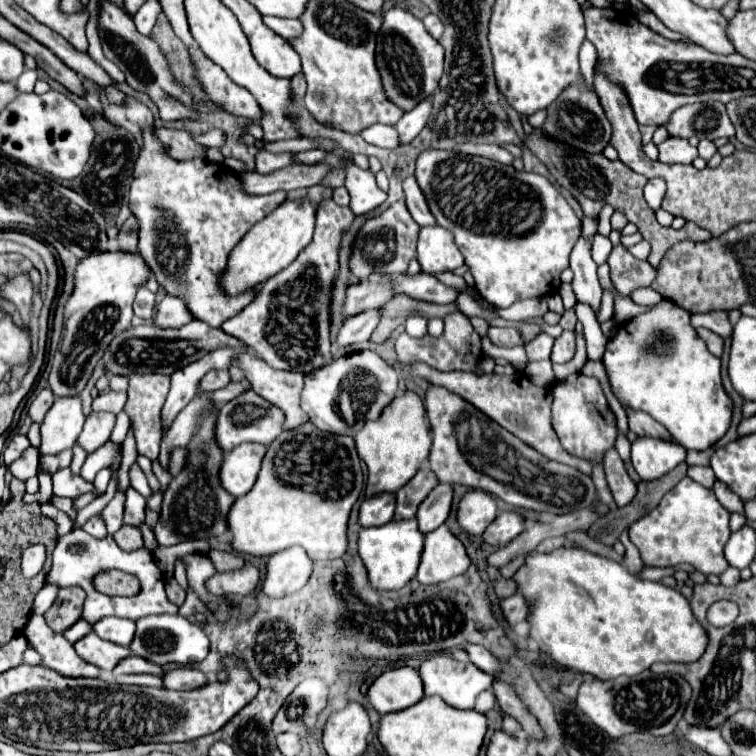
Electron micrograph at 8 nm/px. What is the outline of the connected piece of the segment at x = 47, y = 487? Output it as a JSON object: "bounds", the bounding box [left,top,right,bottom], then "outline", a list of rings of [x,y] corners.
{"bounds":[24,471,53,504],"outline":[[[38,471],[38,478],[41,478],[39,480],[40,487],[38,493],[34,495],[29,495],[28,493],[25,493],[24,495],[24,501],[25,502],[39,502],[40,504],[49,502],[51,497],[53,496],[52,491],[52,481],[51,477],[47,473],[39,472]]]}

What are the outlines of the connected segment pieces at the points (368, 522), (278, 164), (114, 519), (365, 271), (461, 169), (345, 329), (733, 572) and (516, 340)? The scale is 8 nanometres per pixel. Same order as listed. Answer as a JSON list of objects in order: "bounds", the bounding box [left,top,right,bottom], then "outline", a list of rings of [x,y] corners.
[{"bounds":[358,494,396,528],"outline":[[[380,494],[380,496],[372,496],[372,498],[364,500],[360,506],[358,524],[362,528],[388,524],[394,516],[394,504],[396,504],[394,494]]]},{"bounds":[254,148,298,174],"outline":[[[262,148],[262,150],[258,150],[258,154],[256,154],[256,158],[254,158],[255,169],[261,174],[269,174],[285,166],[294,166],[294,164],[298,164],[298,162],[294,160],[294,156],[296,156],[296,152],[272,154],[272,152],[268,152],[268,150]]]},{"bounds":[102,492,124,534],"outline":[[[116,492],[112,502],[102,510],[102,516],[108,526],[108,534],[114,534],[122,526],[122,512],[124,512],[124,494]]]},{"bounds":[350,200,420,278],"outline":[[[404,200],[394,202],[380,216],[374,216],[364,224],[360,236],[356,238],[354,254],[352,254],[352,260],[350,260],[352,274],[356,278],[366,278],[374,270],[384,272],[384,274],[402,274],[402,272],[406,272],[408,262],[416,256],[418,230],[420,230],[420,226],[412,220],[412,216],[408,216],[408,208],[406,208]]]},{"bounds":[414,148,582,308],"outline":[[[426,148],[416,158],[414,178],[424,192],[436,222],[452,232],[454,242],[474,276],[476,290],[486,302],[496,308],[508,308],[518,300],[540,298],[560,290],[560,274],[568,268],[568,256],[580,236],[582,224],[564,196],[544,176],[516,172],[512,166],[482,156]]]},{"bounds":[336,308,380,346],"outline":[[[374,308],[372,312],[362,312],[362,314],[348,318],[336,338],[336,346],[346,346],[346,344],[370,340],[378,322],[380,322],[380,308]]]},{"bounds":[720,567,740,587],"outline":[[[728,567],[720,576],[720,583],[730,587],[736,585],[740,580],[740,570],[734,567]]]},{"bounds":[488,326,524,348],"outline":[[[492,326],[488,330],[488,338],[496,346],[504,346],[504,348],[514,348],[514,346],[524,344],[524,340],[520,340],[520,330],[518,328],[496,328],[496,326]]]}]

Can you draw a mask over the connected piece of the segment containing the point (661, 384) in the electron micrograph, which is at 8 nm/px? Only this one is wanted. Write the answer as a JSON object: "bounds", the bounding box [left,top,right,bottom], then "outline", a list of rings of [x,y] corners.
{"bounds":[602,298,732,450],"outline":[[[664,298],[648,312],[620,324],[618,332],[606,344],[602,362],[612,392],[620,400],[620,404],[624,408],[648,412],[652,418],[664,424],[674,440],[684,448],[706,450],[726,434],[732,418],[732,402],[720,382],[720,358],[708,352],[708,346],[704,344],[704,340],[700,340],[694,326],[690,324],[690,314],[678,304],[672,304],[672,300]]]}

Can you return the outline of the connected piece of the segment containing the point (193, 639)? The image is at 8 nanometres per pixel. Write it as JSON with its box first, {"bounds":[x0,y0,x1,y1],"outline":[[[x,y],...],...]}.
{"bounds":[128,614,210,666],"outline":[[[162,614],[162,616],[144,616],[136,620],[136,636],[128,648],[132,650],[132,654],[162,666],[168,662],[176,662],[176,664],[200,662],[208,654],[208,644],[210,642],[198,624],[190,622],[180,614]]]}

